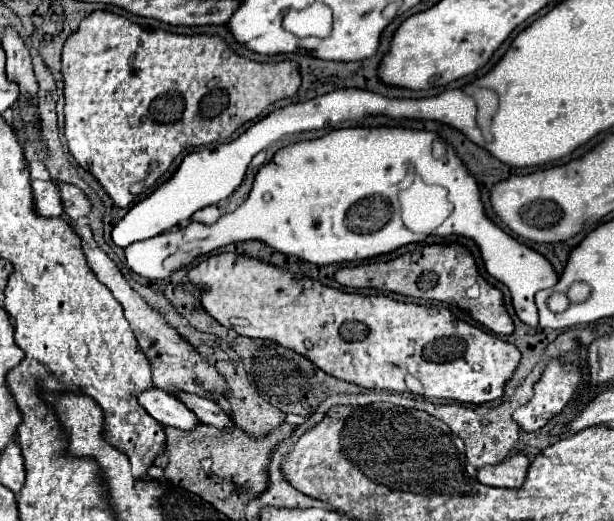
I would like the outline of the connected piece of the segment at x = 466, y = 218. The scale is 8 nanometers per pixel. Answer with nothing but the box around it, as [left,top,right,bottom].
[125,127,559,325]

